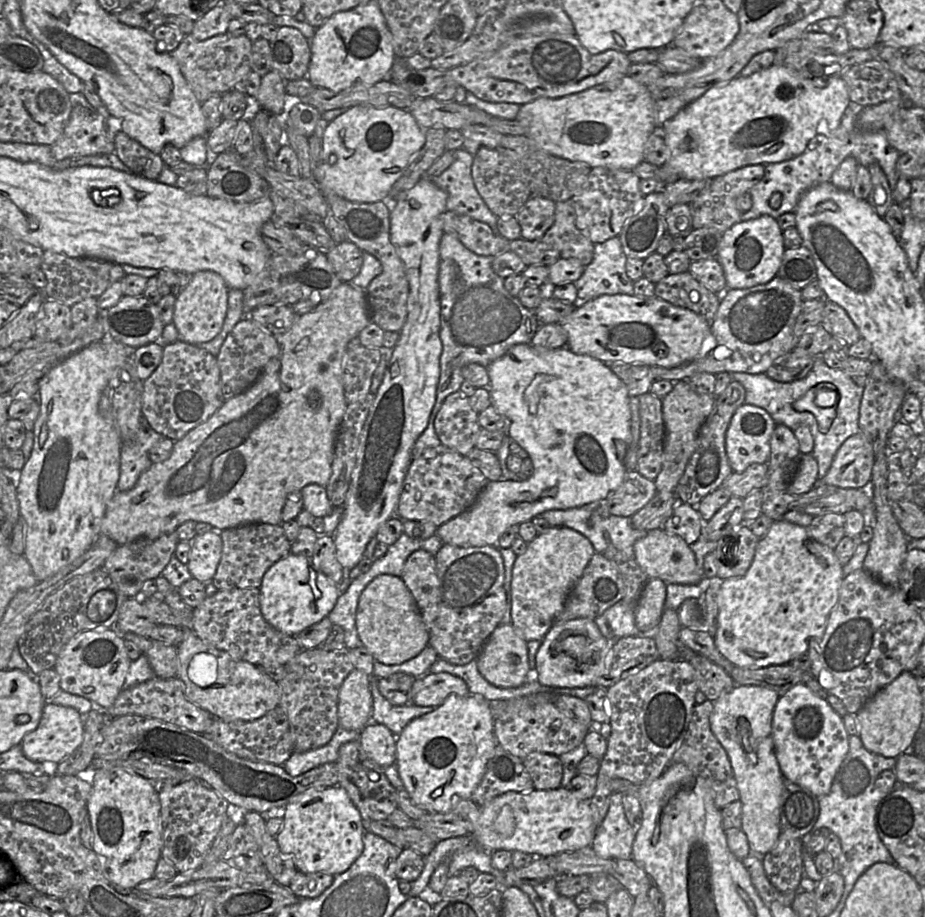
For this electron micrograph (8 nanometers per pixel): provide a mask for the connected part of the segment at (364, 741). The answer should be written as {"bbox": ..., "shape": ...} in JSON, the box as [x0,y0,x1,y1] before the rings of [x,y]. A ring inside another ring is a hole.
{"bbox":[359,722,396,768],"shape":[[[370,722],[360,732],[359,742],[375,763],[386,768],[396,762],[396,738],[385,725]]]}

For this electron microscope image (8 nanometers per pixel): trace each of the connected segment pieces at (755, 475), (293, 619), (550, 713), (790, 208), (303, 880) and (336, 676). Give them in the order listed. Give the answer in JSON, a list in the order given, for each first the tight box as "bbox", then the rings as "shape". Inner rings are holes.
[{"bbox":[721,463,768,499],"shape":[[[754,463],[741,473],[732,472],[721,487],[728,490],[731,496],[744,499],[753,491],[765,490],[767,480],[768,463]]]},{"bbox":[259,553,338,636],"shape":[[[289,553],[270,566],[259,587],[262,616],[275,629],[290,636],[295,636],[328,617],[338,597],[337,583],[315,569],[311,559],[293,553]]]},{"bbox":[494,692,590,759],"shape":[[[553,692],[516,697],[506,701],[506,709],[501,715],[494,717],[494,734],[497,744],[512,755],[524,759],[532,752],[541,752],[560,756],[577,746],[583,745],[584,738],[590,729],[577,722],[547,701],[546,696]]]},{"bbox":[741,101,901,220],"shape":[[[850,101],[837,129],[829,134],[818,134],[798,156],[766,164],[763,178],[748,191],[752,198],[752,206],[742,214],[741,220],[750,220],[762,215],[778,219],[784,213],[794,212],[803,194],[822,182],[830,181],[833,172],[847,157],[854,157],[859,165],[865,167],[878,164],[885,173],[893,193],[899,178],[896,166],[901,153],[889,143],[885,130],[868,131],[858,126],[857,118],[863,108]],[[774,193],[782,195],[782,203],[776,209],[769,205]]]},{"bbox":[243,812,334,899],"shape":[[[246,812],[243,818],[243,824],[250,830],[250,833],[254,836],[257,844],[260,847],[261,857],[263,864],[272,879],[291,890],[299,899],[316,898],[320,896],[332,883],[334,876],[317,872],[317,873],[303,873],[299,871],[293,862],[282,854],[279,849],[276,837],[271,836],[266,829],[266,821],[259,813]]]},{"bbox":[279,646,355,752],"shape":[[[343,646],[327,651],[322,647],[300,650],[285,666],[286,674],[279,681],[281,698],[279,706],[287,715],[295,735],[294,751],[306,752],[326,745],[338,728],[338,697],[340,688],[347,675],[355,669],[350,650]]]}]

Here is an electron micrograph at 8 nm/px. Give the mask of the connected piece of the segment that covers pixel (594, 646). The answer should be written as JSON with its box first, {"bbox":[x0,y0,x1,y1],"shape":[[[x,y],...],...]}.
{"bbox":[535,619,613,688],"shape":[[[593,619],[555,622],[541,641],[535,656],[537,681],[549,688],[592,687],[596,678],[604,673],[613,643],[602,635]]]}

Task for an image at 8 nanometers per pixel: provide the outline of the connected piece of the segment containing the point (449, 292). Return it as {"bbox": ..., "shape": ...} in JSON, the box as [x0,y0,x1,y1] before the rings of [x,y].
{"bbox":[412,233,541,458],"shape":[[[444,233],[440,240],[438,274],[440,294],[440,376],[436,400],[426,429],[417,439],[412,458],[419,458],[425,448],[441,444],[434,427],[445,398],[460,389],[462,369],[470,363],[487,367],[516,344],[530,344],[541,324],[533,310],[525,308],[504,286],[504,279],[492,268],[492,256],[480,256],[467,249],[456,237]]]}

